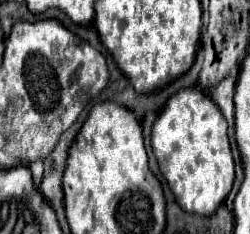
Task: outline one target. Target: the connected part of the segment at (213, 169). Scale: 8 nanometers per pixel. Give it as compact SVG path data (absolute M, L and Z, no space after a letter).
M180 89L164 105L152 125L152 151L168 181L176 203L196 215L212 215L234 183L234 159L228 143L228 125L218 105L202 89Z

